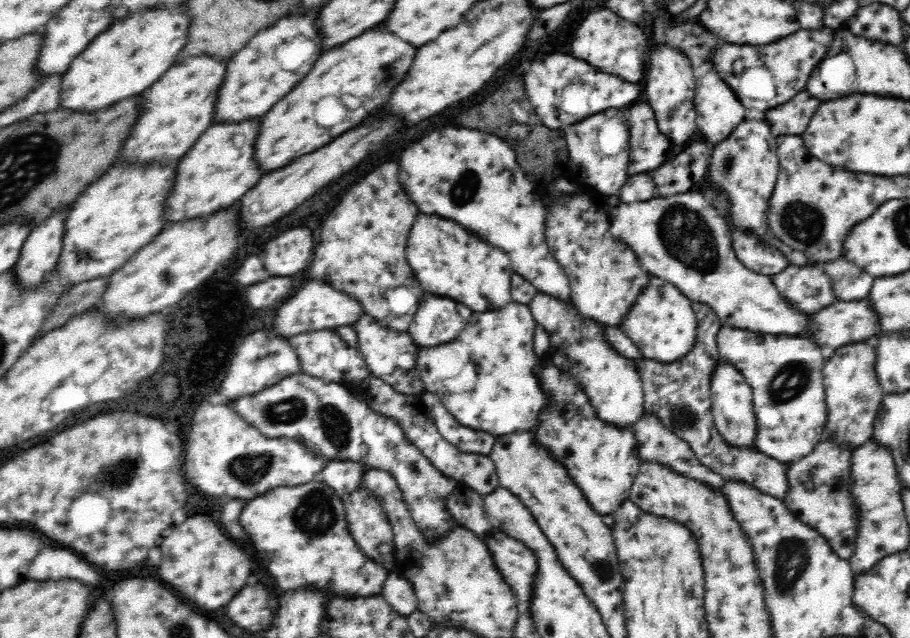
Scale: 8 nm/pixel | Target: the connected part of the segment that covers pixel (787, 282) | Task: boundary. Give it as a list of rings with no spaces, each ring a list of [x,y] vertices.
[[[821,264],[788,265],[786,270],[772,276],[783,298],[797,311],[807,313],[820,310],[838,302],[832,279]]]

